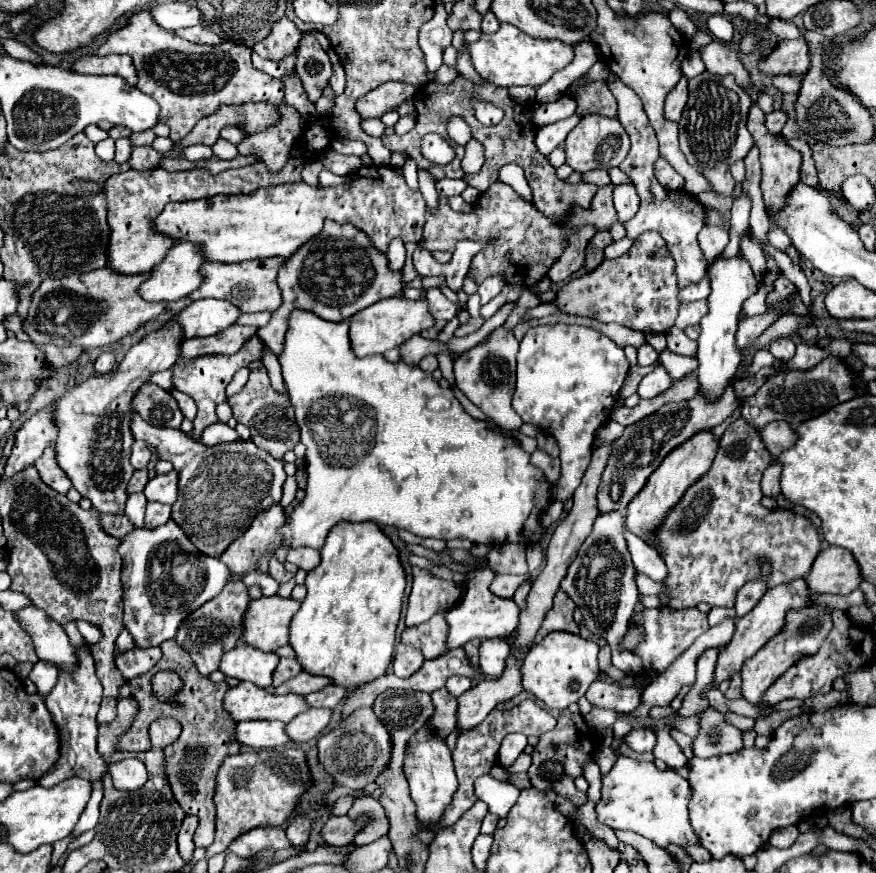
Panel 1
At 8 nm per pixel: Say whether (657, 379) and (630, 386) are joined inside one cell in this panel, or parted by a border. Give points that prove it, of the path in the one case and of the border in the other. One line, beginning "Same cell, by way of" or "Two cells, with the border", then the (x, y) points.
Two cells, with the border (637, 393), (642, 378), (650, 374), (657, 365), (661, 365)

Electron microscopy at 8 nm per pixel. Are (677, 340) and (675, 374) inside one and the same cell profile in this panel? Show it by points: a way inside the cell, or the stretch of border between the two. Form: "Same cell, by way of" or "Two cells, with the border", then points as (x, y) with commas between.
Two cells, with the border (667, 349), (670, 350), (670, 352), (673, 352), (674, 354), (679, 354), (682, 356), (685, 356), (687, 354), (690, 357), (696, 357)

